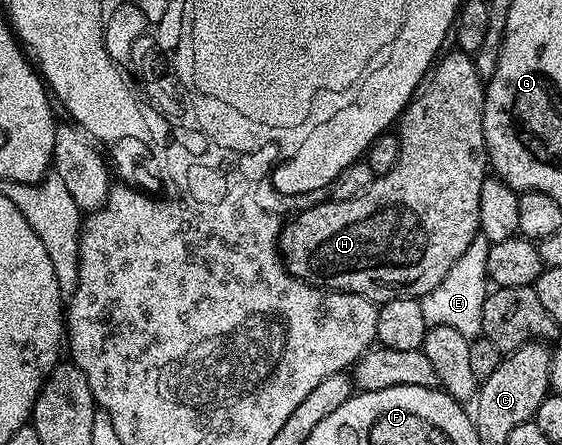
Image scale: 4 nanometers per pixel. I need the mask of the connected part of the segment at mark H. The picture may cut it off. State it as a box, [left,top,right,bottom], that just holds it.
[279,50,489,302]

